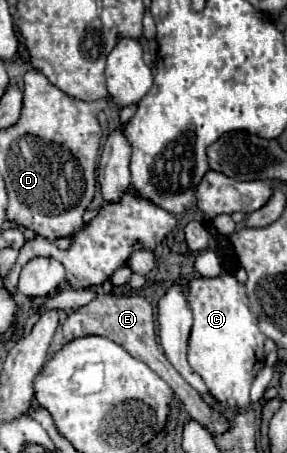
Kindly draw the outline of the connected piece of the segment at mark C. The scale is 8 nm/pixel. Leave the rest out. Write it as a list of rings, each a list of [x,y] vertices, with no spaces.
[[[220,274],[216,278],[190,278],[186,302],[194,314],[194,324],[188,338],[188,362],[196,374],[202,376],[212,396],[226,410],[244,410],[250,406],[250,386],[256,372],[264,367],[264,342],[266,336],[258,330],[258,318],[250,312],[246,286],[234,274]]]

